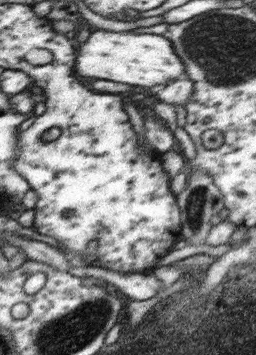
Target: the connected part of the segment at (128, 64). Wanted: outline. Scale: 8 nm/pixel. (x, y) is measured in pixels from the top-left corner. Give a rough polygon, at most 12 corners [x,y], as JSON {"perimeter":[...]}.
{"perimeter":[[94,31],[78,75],[156,87],[187,78],[162,34]]}

